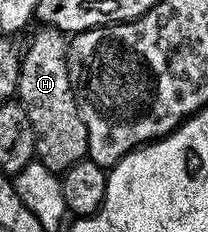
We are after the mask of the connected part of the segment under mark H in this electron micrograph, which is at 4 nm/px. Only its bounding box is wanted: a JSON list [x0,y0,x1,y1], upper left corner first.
[16,26,89,173]

